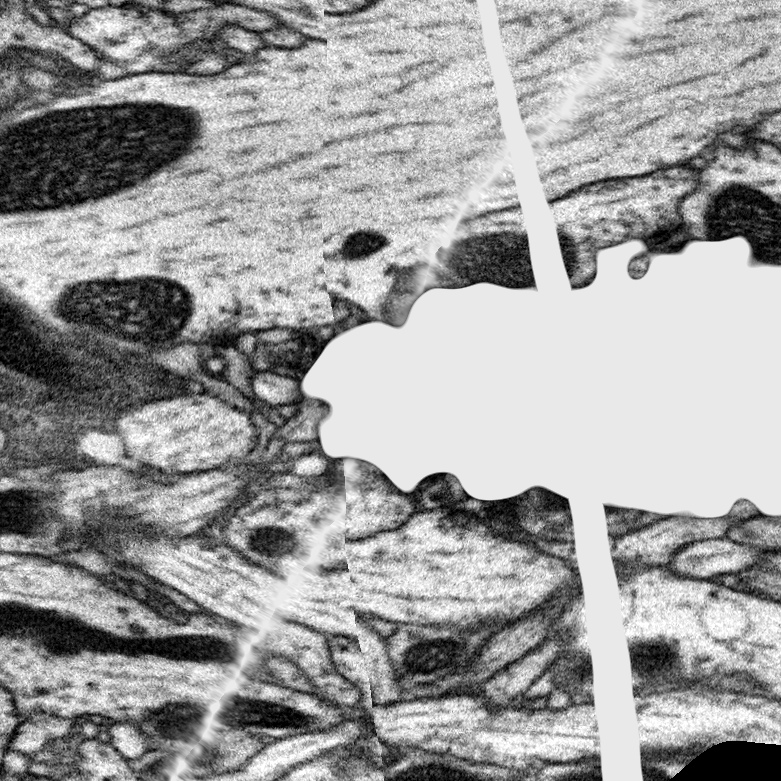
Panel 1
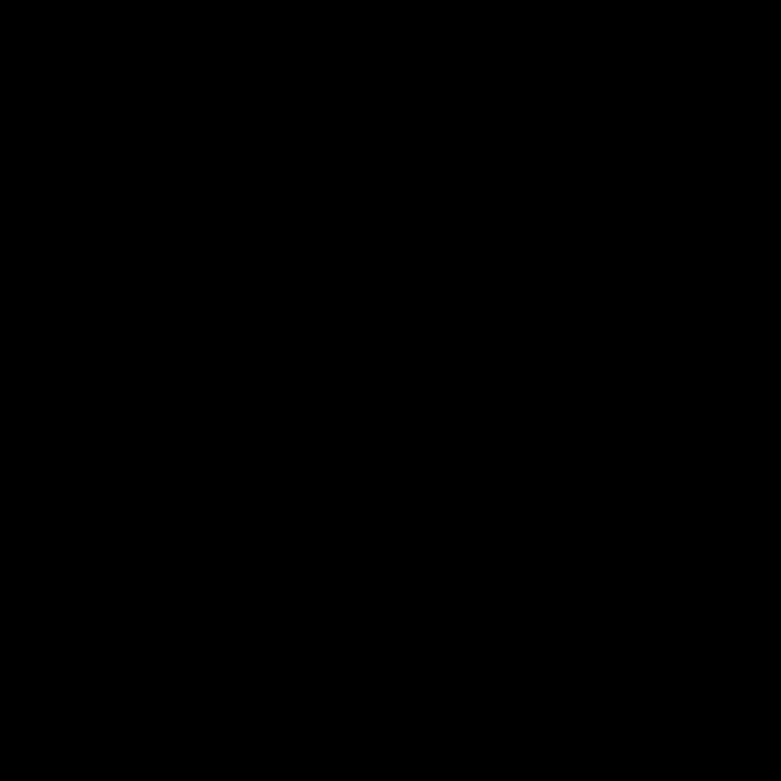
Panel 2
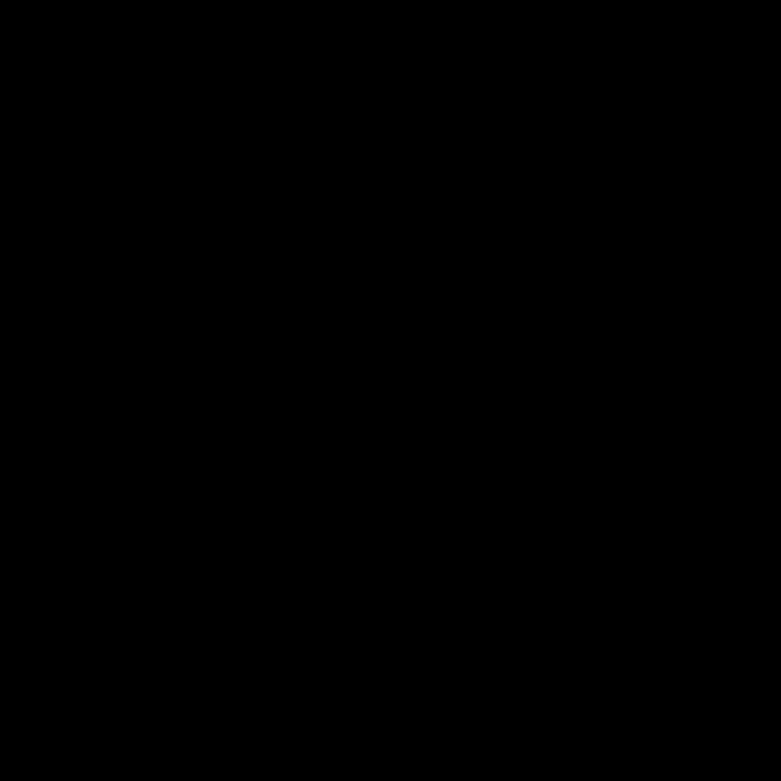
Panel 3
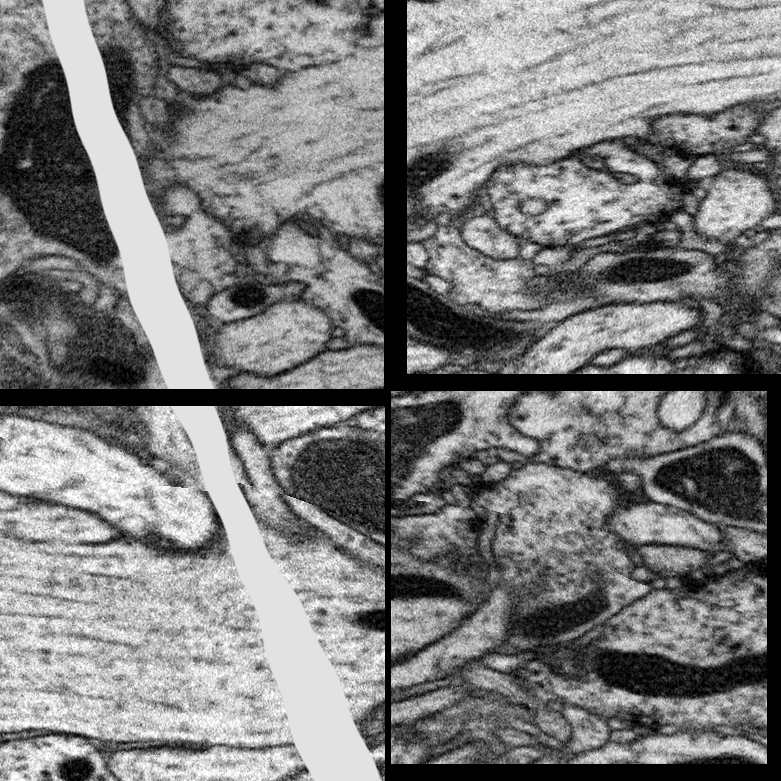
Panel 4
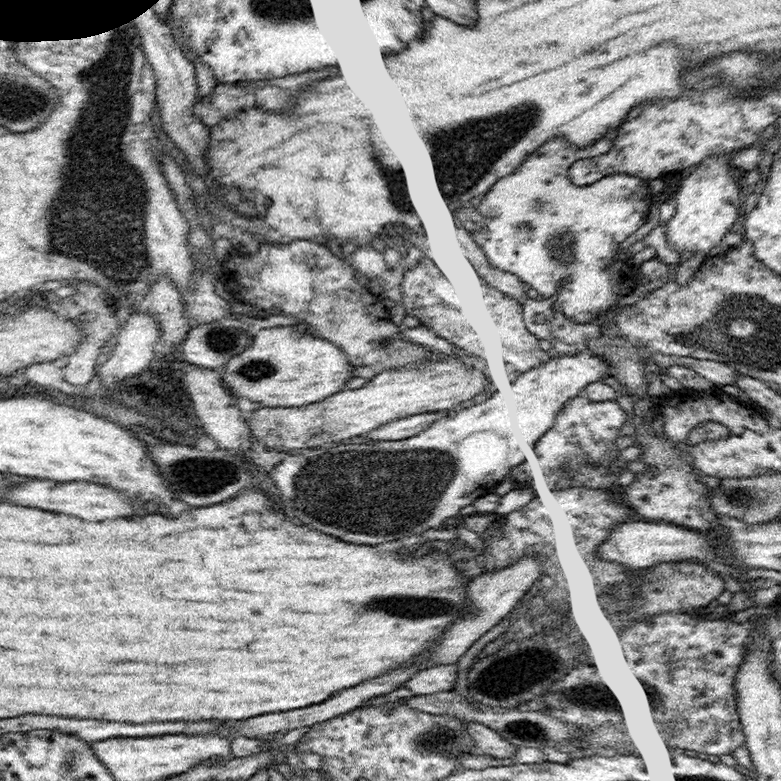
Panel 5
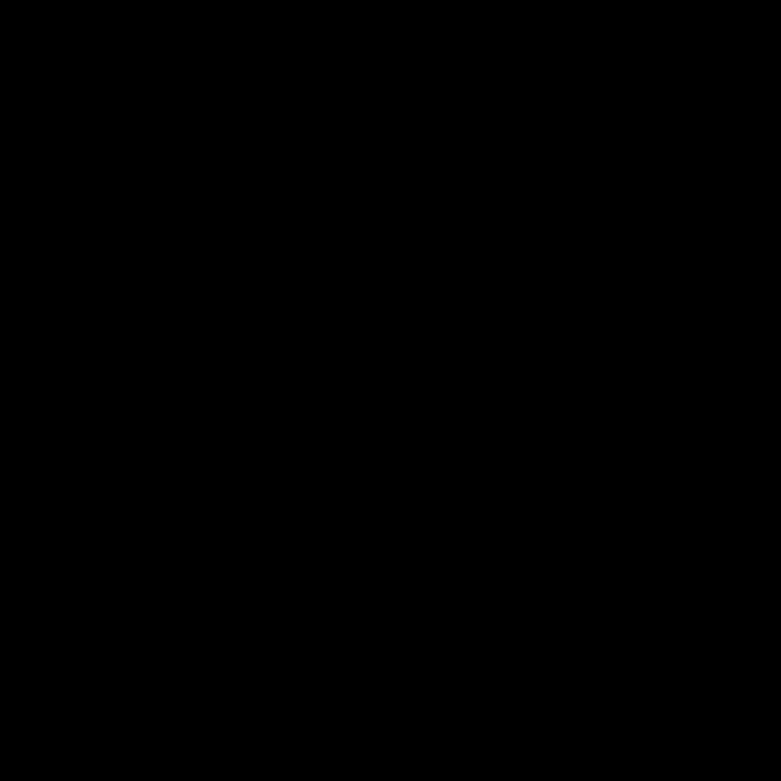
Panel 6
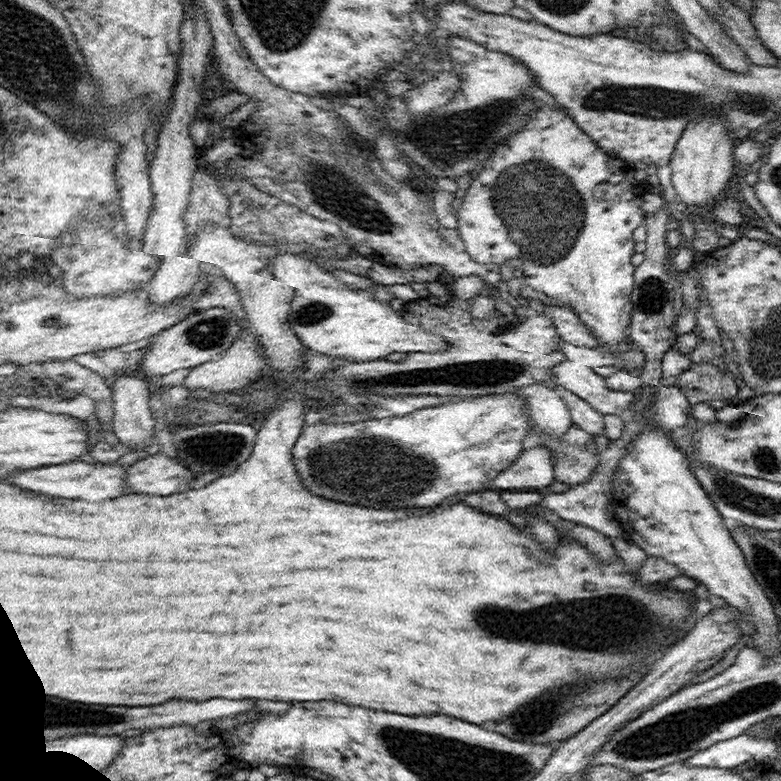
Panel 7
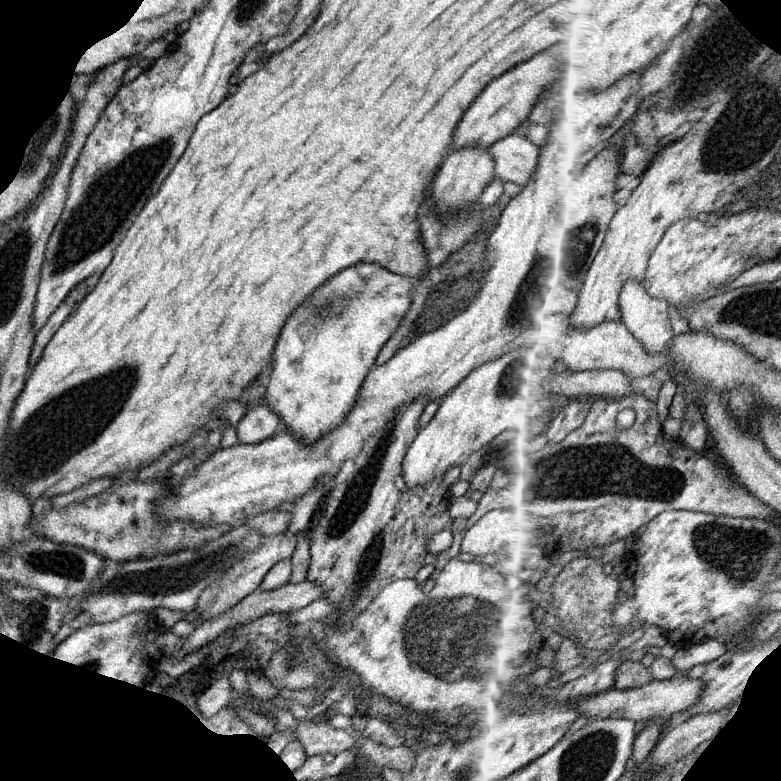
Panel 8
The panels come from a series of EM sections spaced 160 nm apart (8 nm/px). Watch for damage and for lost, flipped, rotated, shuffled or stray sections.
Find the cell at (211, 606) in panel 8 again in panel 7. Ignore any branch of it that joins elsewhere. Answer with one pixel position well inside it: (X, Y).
(574, 374)

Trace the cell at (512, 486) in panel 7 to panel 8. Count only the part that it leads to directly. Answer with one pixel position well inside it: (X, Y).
(259, 421)

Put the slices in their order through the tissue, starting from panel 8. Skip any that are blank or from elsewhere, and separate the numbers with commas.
8, 7, 5, 4, 1

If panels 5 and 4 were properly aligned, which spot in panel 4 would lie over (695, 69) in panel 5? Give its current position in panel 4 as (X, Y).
(686, 79)

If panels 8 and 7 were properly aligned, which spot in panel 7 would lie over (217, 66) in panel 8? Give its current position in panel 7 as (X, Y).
(249, 722)

